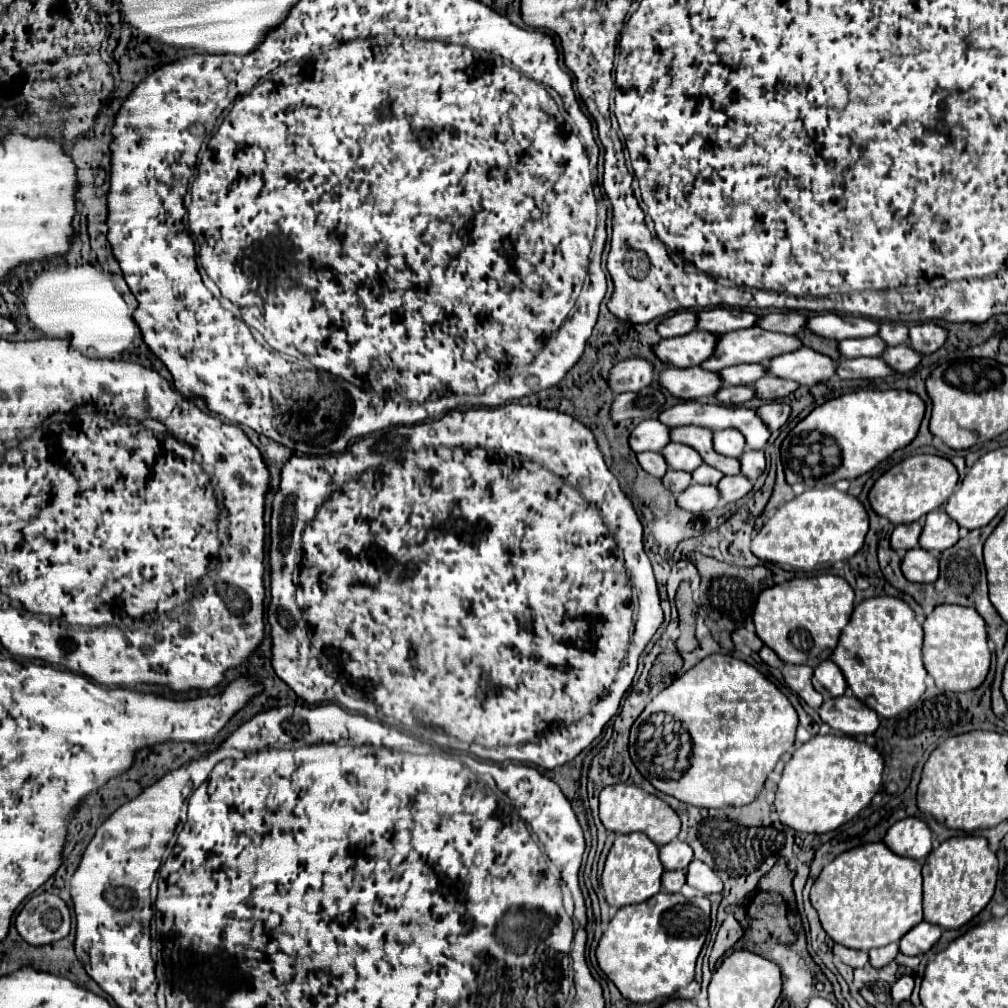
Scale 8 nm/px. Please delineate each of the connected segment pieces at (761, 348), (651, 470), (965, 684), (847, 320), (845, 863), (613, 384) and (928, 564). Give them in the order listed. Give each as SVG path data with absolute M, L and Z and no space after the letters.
M758 326L742 328L736 332L726 332L718 336L712 356L704 360L700 366L704 370L718 372L722 368L744 364L744 362L766 364L766 360L770 360L772 356L792 352L800 346L802 342L796 336L768 332Z
M642 452L636 456L640 466L644 468L644 472L648 472L650 476L662 478L664 472L668 470L668 466L664 464L664 458L660 458L660 452Z
M940 604L924 620L922 656L928 674L934 678L940 690L968 692L978 688L990 668L988 634L982 616L968 606Z
M812 314L808 316L804 330L828 340L846 340L846 338L864 338L878 334L878 322L862 316Z
M884 842L862 844L836 856L810 890L810 902L826 934L846 948L882 948L922 922L922 864L892 854Z
M630 358L618 362L608 376L608 386L614 394L640 392L652 382L652 364L642 358Z
M912 548L902 558L902 572L910 582L936 582L938 560L922 548Z

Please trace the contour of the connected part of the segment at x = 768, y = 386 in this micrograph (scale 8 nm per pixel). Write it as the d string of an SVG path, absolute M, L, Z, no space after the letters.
M762 376L752 384L752 388L756 390L756 398L768 402L792 394L798 388L798 384L792 384L788 380L776 380L774 376Z

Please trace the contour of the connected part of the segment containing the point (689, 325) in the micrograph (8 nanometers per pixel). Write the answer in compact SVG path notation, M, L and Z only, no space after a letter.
M678 312L662 320L656 328L656 332L662 338L674 338L674 336L684 336L696 328L696 314L694 312Z

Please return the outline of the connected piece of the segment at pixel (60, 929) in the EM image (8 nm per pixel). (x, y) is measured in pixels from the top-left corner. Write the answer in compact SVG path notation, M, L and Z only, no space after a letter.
M56 894L32 896L16 916L18 934L32 946L62 940L70 932L70 910Z

